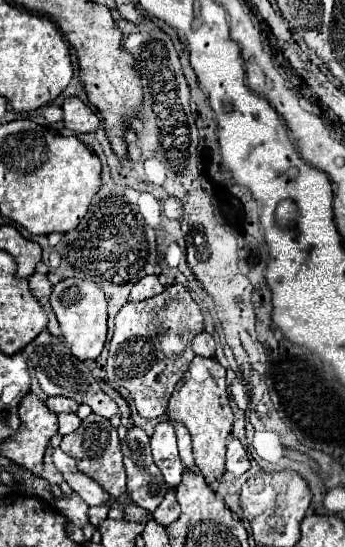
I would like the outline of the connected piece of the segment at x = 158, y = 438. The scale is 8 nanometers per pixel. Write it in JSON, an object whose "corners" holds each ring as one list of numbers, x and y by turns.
{"corners":[[160,421,154,429,154,435,150,439,152,445,152,457,158,469,164,475,164,481,170,487,176,487,180,483,180,477,184,473,182,461,178,457,178,447,176,447,176,431,170,421]]}

